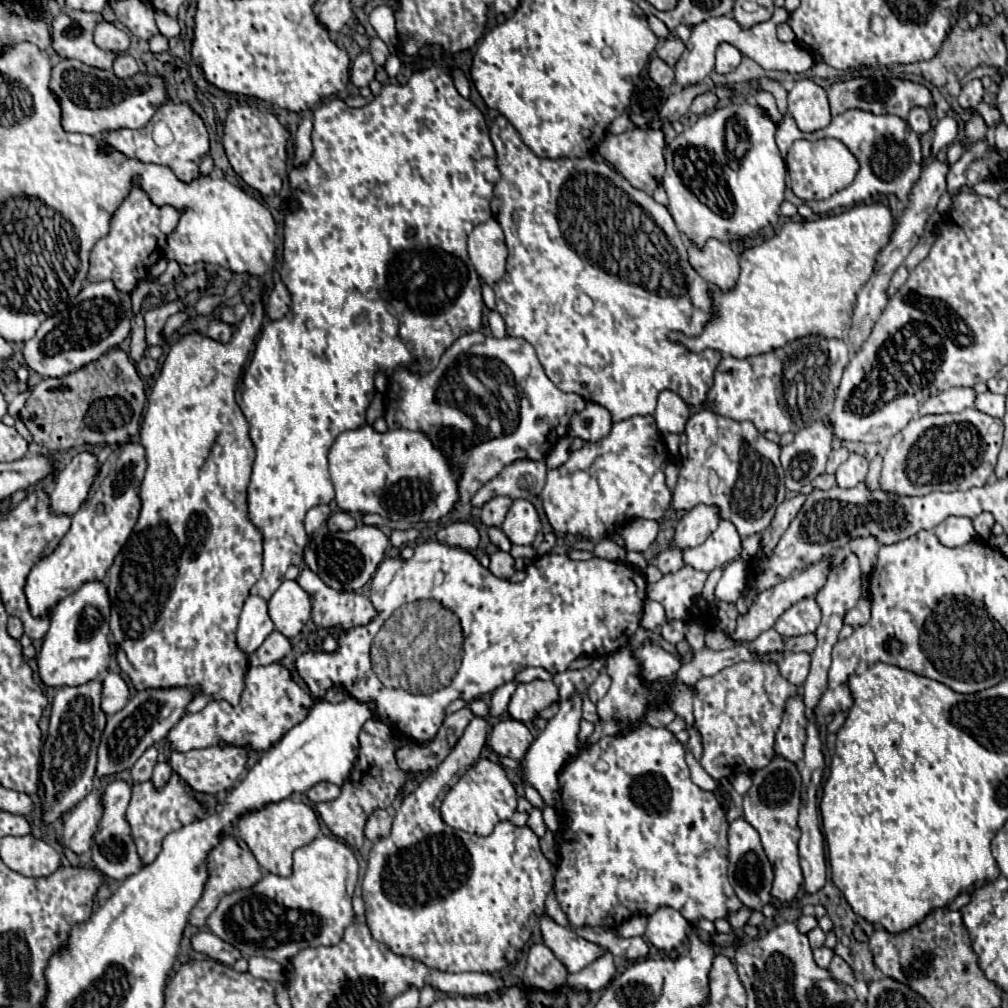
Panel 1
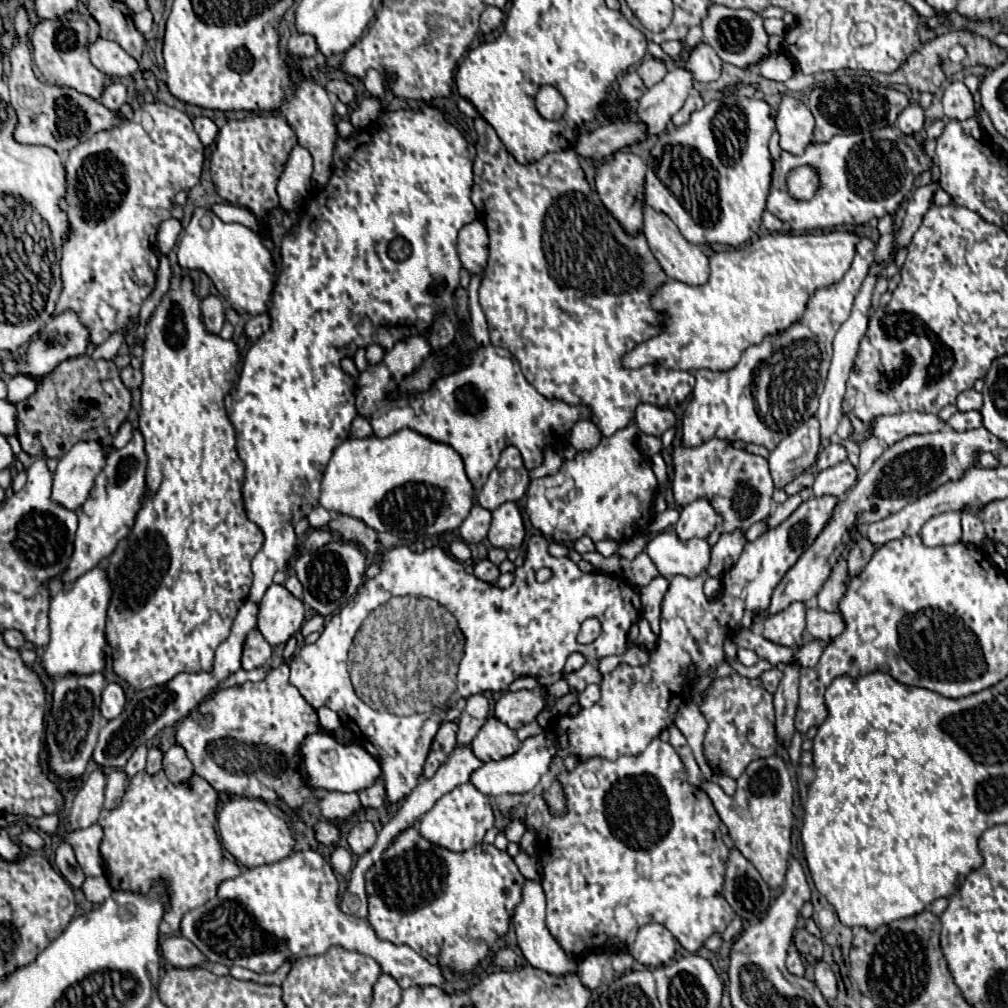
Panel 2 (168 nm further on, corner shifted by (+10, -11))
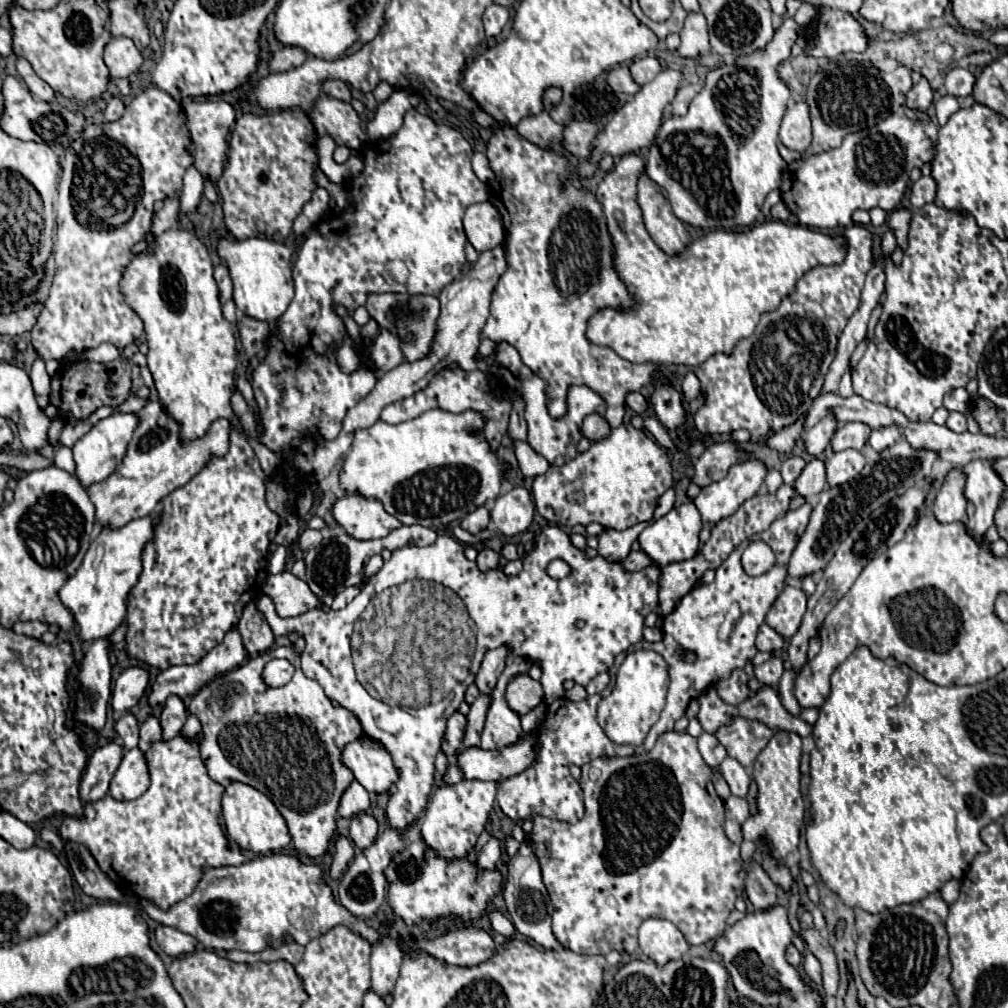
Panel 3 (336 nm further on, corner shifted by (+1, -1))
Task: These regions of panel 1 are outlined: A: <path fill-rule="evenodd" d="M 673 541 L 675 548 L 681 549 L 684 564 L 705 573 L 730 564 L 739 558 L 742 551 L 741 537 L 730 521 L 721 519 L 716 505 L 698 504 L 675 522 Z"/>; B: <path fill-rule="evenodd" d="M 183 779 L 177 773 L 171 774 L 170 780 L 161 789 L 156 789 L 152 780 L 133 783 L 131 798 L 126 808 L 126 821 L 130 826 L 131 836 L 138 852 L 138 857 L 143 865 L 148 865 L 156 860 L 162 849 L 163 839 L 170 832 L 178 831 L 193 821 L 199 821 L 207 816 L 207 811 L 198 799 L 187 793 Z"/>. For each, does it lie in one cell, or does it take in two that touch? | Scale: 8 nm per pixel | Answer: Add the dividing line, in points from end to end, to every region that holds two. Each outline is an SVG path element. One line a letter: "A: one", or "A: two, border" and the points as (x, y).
A: two, border (721, 519), (714, 530), (700, 544), (681, 550)
B: one

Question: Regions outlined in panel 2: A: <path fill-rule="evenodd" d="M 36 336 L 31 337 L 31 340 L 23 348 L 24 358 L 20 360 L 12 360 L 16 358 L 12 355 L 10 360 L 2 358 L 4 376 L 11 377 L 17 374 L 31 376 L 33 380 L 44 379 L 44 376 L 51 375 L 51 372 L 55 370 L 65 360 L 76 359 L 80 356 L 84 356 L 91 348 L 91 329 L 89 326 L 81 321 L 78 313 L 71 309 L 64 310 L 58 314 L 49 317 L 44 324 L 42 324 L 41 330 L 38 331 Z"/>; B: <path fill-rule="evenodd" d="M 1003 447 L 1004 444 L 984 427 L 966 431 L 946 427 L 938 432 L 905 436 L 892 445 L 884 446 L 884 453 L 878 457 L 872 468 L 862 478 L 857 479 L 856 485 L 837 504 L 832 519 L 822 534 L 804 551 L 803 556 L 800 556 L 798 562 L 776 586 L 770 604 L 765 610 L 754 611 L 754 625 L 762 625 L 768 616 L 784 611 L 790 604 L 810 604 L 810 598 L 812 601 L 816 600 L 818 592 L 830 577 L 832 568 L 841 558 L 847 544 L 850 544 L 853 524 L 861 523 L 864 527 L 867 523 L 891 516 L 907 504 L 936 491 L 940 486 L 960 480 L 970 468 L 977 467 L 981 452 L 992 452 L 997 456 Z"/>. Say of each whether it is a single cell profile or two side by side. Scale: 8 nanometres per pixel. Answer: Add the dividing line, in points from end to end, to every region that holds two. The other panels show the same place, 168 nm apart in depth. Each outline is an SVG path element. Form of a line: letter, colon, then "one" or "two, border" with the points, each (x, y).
A: one
B: one

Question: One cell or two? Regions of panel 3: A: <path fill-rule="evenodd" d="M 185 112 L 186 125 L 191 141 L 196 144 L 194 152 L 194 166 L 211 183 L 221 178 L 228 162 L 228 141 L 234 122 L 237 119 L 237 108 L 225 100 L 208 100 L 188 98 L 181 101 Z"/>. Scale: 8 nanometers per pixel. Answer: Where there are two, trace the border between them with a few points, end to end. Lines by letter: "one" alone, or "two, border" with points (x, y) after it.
A: one

